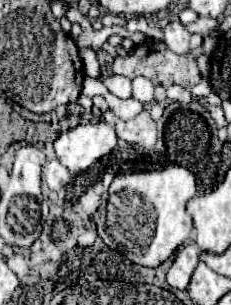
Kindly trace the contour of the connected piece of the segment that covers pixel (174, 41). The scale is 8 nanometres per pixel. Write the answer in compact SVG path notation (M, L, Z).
M180 20L170 22L170 24L164 28L164 44L166 44L174 54L180 54L180 56L190 54L190 34L186 32L186 28L182 26Z

